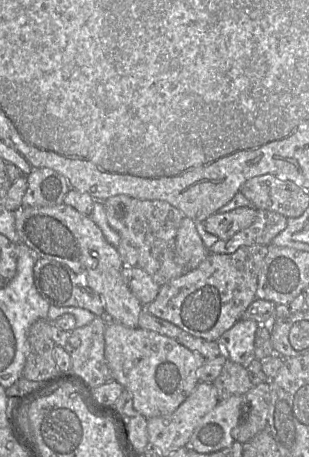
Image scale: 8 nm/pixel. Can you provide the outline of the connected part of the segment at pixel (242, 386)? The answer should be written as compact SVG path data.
M229 360L213 384L217 389L219 401L234 395L245 395L252 387L245 365Z

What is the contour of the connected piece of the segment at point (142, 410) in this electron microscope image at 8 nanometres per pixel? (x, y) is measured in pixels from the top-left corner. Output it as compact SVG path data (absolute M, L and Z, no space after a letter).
M108 320L104 339L105 359L112 380L131 394L134 408L147 419L173 413L199 383L198 370L205 358L180 344L177 339L140 327L129 328L111 320Z

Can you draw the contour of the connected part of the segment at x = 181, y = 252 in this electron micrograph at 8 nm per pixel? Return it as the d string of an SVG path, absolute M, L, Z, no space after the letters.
M184 217L176 235L177 263L187 269L197 268L209 254L200 235L195 221Z

